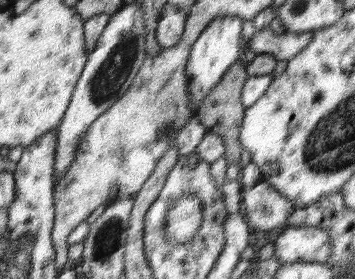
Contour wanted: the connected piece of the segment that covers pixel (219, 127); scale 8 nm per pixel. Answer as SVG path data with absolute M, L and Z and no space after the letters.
M236 61L228 68L228 72L222 76L220 82L201 100L201 104L197 108L196 115L205 126L206 132L222 138L225 146L223 157L229 164L237 163L241 158L241 152L244 150L239 141L239 132L247 108L242 104L241 92L248 77L246 67L241 62Z

